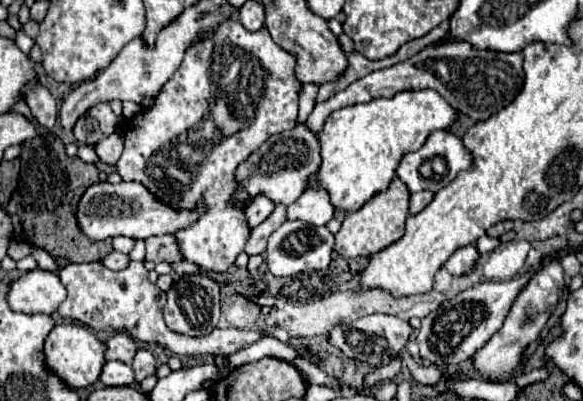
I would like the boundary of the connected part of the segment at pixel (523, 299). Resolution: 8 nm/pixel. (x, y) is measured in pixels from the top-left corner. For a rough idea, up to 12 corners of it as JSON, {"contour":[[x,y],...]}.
{"contour":[[544,265],[514,301],[502,329],[474,355],[506,379],[560,301],[564,271]]}

